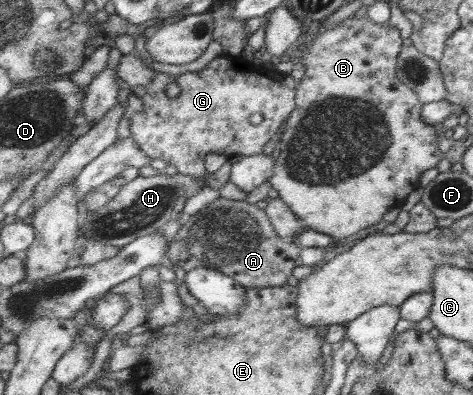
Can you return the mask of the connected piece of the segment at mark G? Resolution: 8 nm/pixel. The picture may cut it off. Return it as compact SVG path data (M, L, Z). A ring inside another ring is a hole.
M133 51L122 54L117 65L118 75L129 85L129 89L140 97L144 103L141 111L130 111L130 132L139 150L151 159L161 159L177 168L179 174L191 177L199 184L204 183L206 168L204 159L208 154L217 153L225 156L251 156L263 152L263 147L275 136L277 130L295 109L297 83L290 75L282 75L266 65L255 65L238 56L223 54L207 64L205 69L179 75L157 73ZM176 81L181 87L177 97L168 97L165 93L167 85ZM253 113L261 113L263 121L253 125L250 121Z

